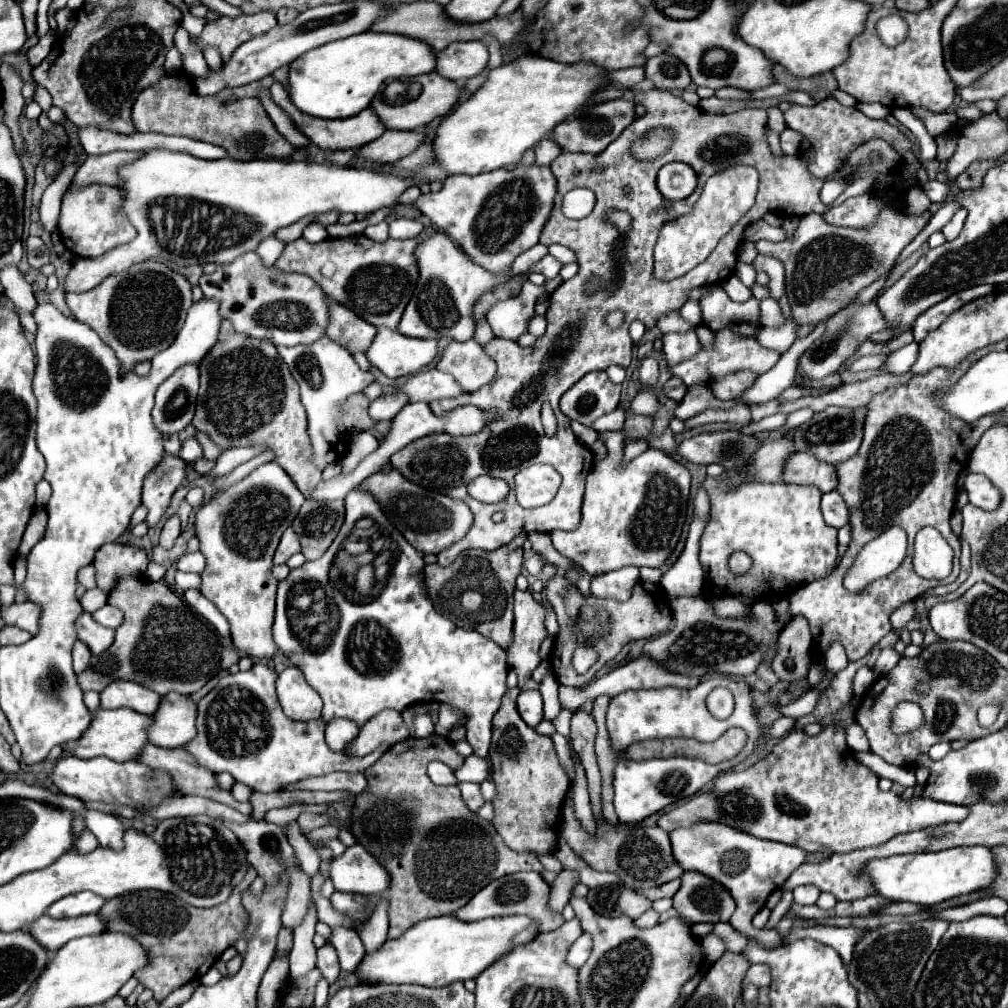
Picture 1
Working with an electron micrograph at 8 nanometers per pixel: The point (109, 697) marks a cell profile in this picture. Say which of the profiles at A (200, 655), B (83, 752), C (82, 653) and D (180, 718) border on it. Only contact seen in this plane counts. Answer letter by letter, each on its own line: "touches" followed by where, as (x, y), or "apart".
A: touches (133, 682)
B: touches (127, 708)
C: apart
D: touches (158, 706)

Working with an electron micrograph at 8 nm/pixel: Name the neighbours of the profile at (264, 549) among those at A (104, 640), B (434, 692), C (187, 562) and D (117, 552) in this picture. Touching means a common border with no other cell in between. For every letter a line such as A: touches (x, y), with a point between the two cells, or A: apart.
A: apart
B: touches (274, 618)
C: touches (205, 561)
D: apart

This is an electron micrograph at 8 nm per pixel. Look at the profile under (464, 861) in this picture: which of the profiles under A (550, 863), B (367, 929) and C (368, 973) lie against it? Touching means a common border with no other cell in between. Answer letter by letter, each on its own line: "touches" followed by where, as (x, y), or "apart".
A: touches (538, 859)
B: touches (387, 915)
C: touches (418, 922)

